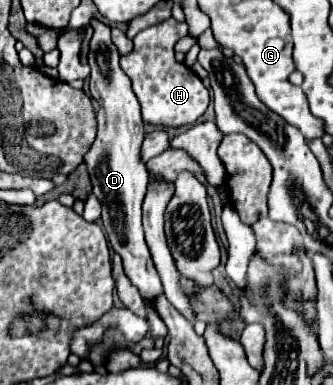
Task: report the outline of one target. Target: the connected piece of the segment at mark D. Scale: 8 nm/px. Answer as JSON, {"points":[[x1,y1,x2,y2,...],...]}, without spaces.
{"points":[[96,17,90,19,90,27,94,29,94,35,90,39,90,51,88,51,88,65,92,69,92,73,90,73,90,95,98,105,98,135,96,135,96,141,92,143,90,151,86,153,84,161,88,165,88,175,90,175,90,181,92,181,92,195,96,195,96,199,102,203,102,223,104,223,104,231,108,235,108,241,110,241,112,249,122,257,124,273,138,287,144,301,148,301,148,299,160,295,162,287,160,287,160,277,156,275,156,267,152,263,150,251,148,251,146,241,144,241,144,231,142,231,142,201,144,201,146,183,148,183,148,173,144,171,144,163,140,161,140,145,142,145,142,139,144,139,144,123,140,119,140,105,138,105,138,99,132,91,130,79,118,65,120,53,110,39,110,27]]}

